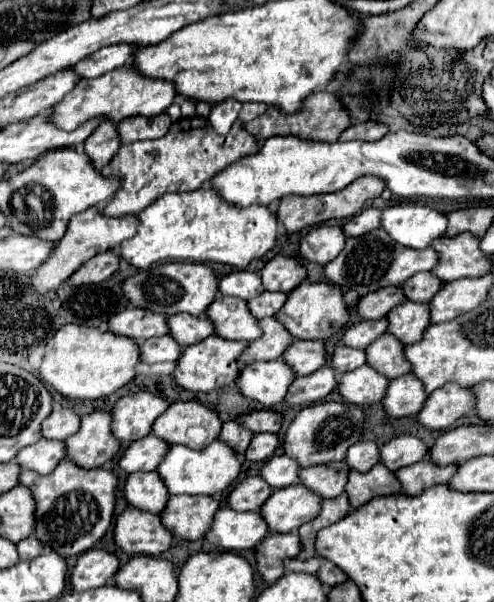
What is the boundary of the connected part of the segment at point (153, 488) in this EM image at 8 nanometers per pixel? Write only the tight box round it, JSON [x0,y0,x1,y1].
[123,472,167,514]

